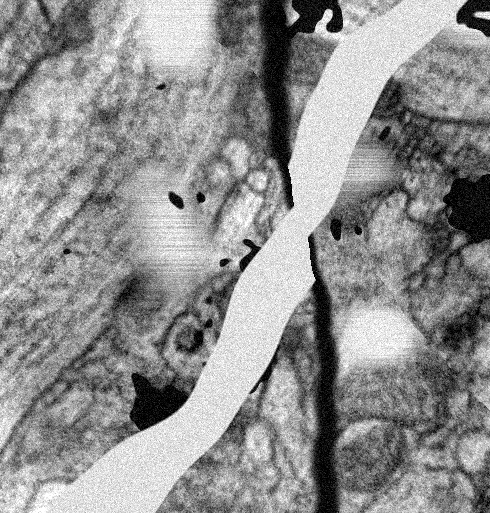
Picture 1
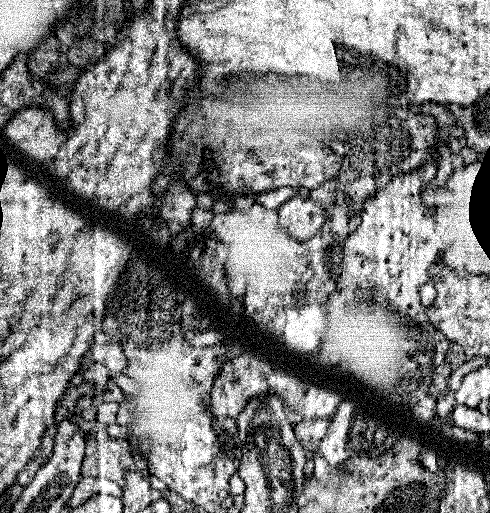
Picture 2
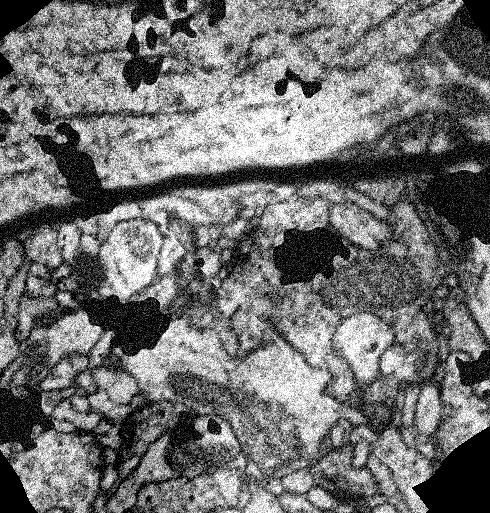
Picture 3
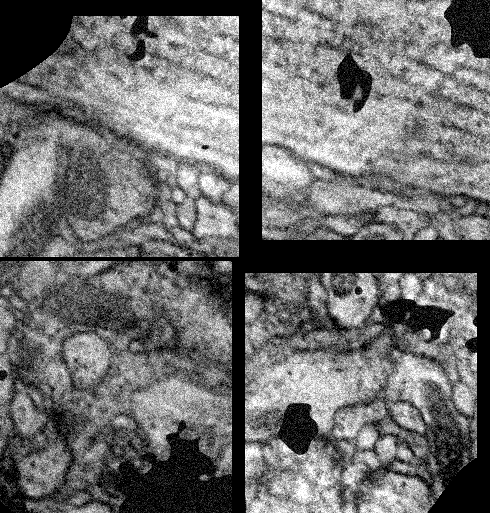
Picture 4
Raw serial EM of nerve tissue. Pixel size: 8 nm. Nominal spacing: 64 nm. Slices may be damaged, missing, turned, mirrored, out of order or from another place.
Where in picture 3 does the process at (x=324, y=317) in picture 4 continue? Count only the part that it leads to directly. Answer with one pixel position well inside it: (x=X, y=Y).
(x=173, y=249)

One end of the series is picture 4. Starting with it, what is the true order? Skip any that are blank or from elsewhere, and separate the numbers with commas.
4, 3, 1, 2

